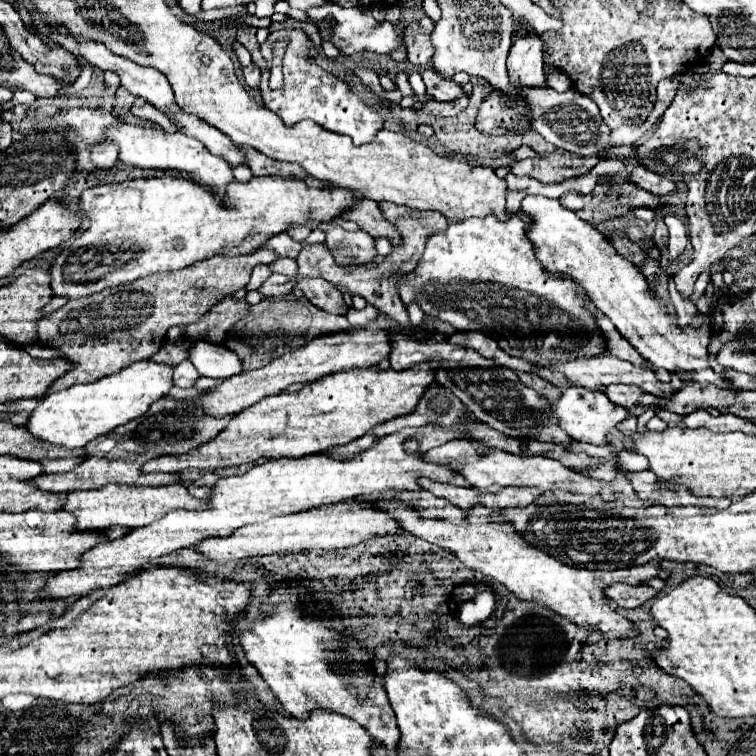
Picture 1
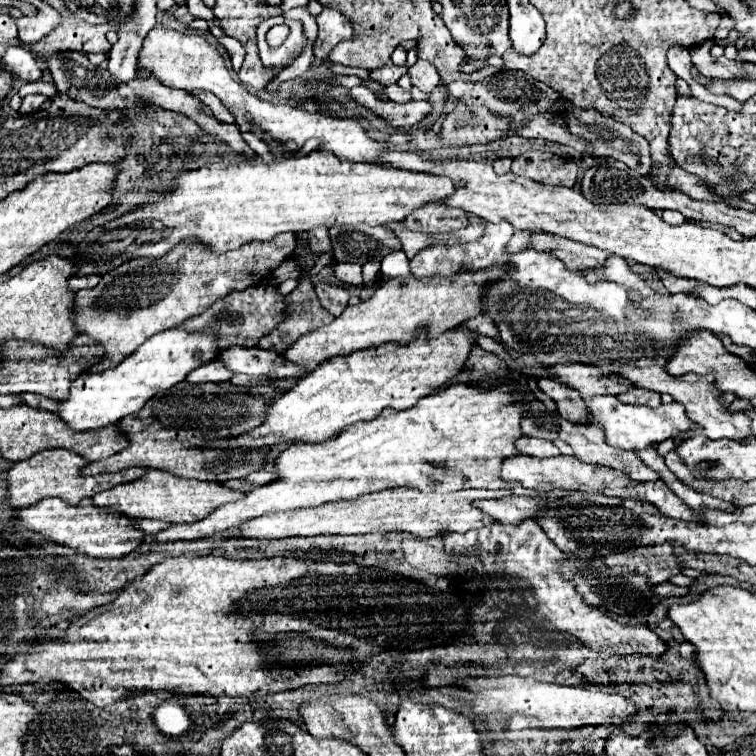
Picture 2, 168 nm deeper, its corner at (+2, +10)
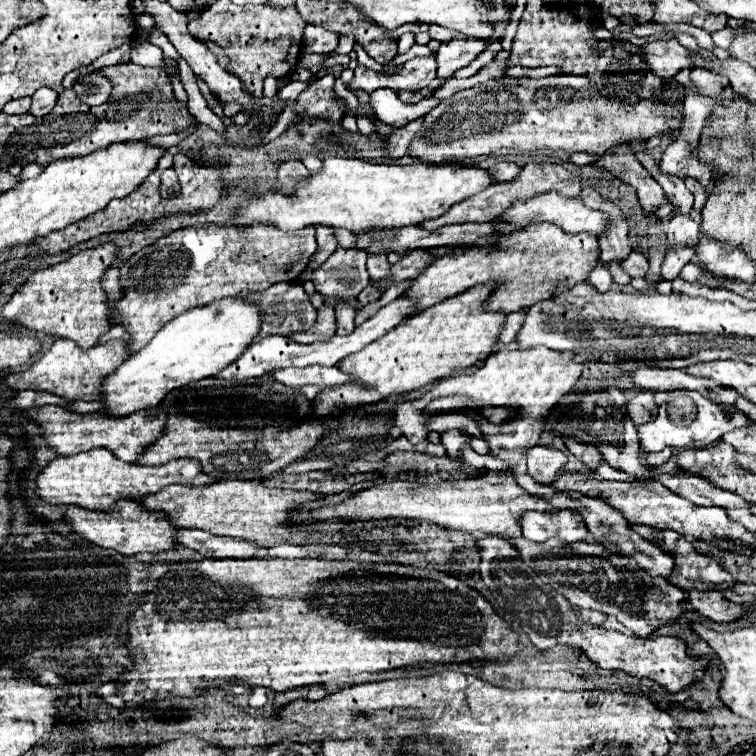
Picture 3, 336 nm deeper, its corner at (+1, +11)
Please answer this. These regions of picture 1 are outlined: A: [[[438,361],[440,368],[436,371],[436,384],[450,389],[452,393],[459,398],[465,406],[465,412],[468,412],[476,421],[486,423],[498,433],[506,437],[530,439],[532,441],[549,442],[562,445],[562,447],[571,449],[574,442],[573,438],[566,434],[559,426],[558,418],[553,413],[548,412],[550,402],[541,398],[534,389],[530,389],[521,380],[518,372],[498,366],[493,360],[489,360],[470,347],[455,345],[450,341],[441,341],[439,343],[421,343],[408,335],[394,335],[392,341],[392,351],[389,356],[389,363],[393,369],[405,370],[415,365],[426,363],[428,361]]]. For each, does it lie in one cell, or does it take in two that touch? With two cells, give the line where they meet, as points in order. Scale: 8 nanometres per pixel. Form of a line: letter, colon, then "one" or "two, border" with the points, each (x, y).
A: one

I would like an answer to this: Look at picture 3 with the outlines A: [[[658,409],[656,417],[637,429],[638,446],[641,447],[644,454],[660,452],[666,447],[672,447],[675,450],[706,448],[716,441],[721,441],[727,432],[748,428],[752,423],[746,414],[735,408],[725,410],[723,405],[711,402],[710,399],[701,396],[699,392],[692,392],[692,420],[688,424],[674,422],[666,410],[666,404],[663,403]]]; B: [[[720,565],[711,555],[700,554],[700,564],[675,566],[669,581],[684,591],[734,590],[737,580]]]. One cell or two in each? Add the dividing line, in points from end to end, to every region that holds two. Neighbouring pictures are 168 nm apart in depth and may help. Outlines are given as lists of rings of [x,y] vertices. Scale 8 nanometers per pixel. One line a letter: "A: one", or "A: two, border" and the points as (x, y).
A: one
B: one

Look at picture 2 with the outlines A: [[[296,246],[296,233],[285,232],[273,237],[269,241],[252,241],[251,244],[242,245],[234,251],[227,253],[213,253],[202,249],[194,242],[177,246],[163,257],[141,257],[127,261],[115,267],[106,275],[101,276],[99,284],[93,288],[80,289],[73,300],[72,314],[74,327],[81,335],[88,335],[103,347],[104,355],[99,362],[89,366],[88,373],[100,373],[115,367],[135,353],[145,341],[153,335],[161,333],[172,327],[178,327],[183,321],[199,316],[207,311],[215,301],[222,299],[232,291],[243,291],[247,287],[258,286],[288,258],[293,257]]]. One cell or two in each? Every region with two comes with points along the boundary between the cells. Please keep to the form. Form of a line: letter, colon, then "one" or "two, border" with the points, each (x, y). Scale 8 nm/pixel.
A: one

